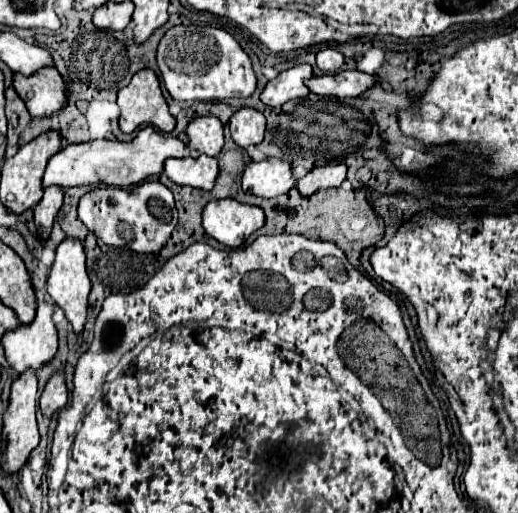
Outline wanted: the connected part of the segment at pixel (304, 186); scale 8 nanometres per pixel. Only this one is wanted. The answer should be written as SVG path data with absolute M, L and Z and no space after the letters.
M326 164L312 168L304 178L298 180L302 196L310 196L320 188L338 188L346 178L346 164Z

